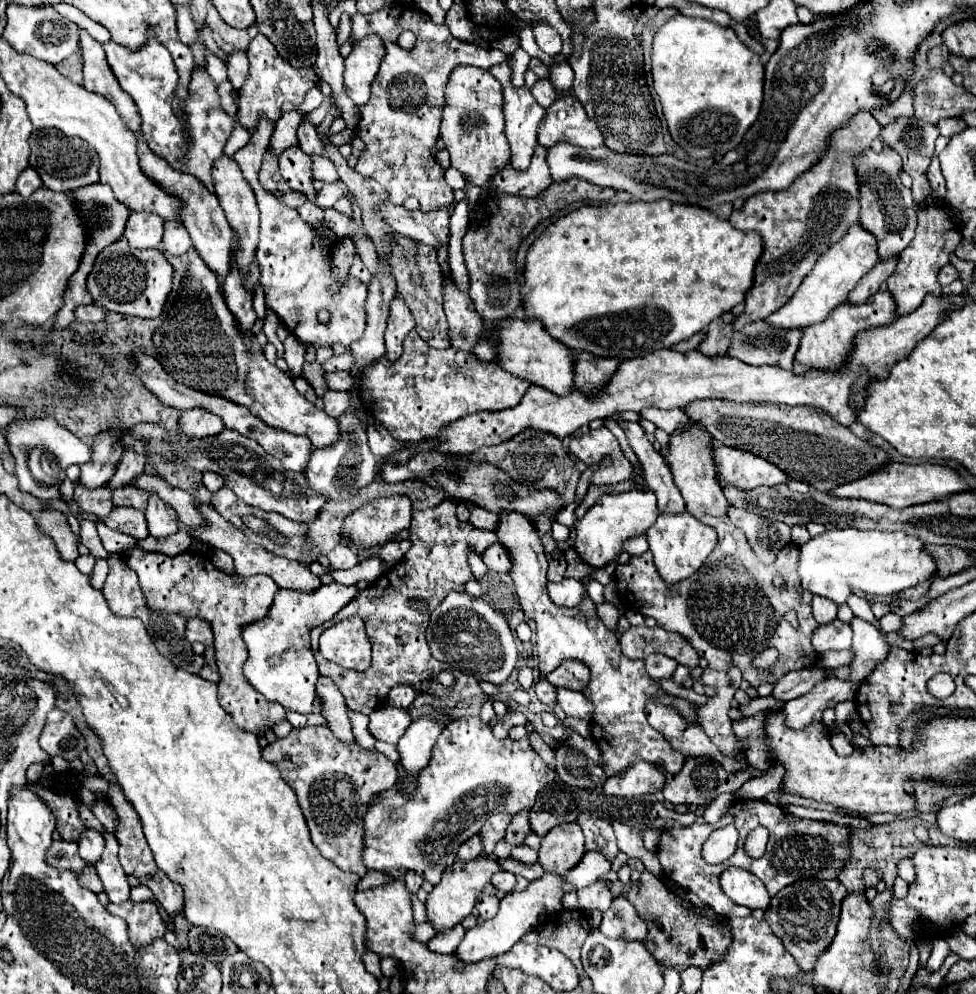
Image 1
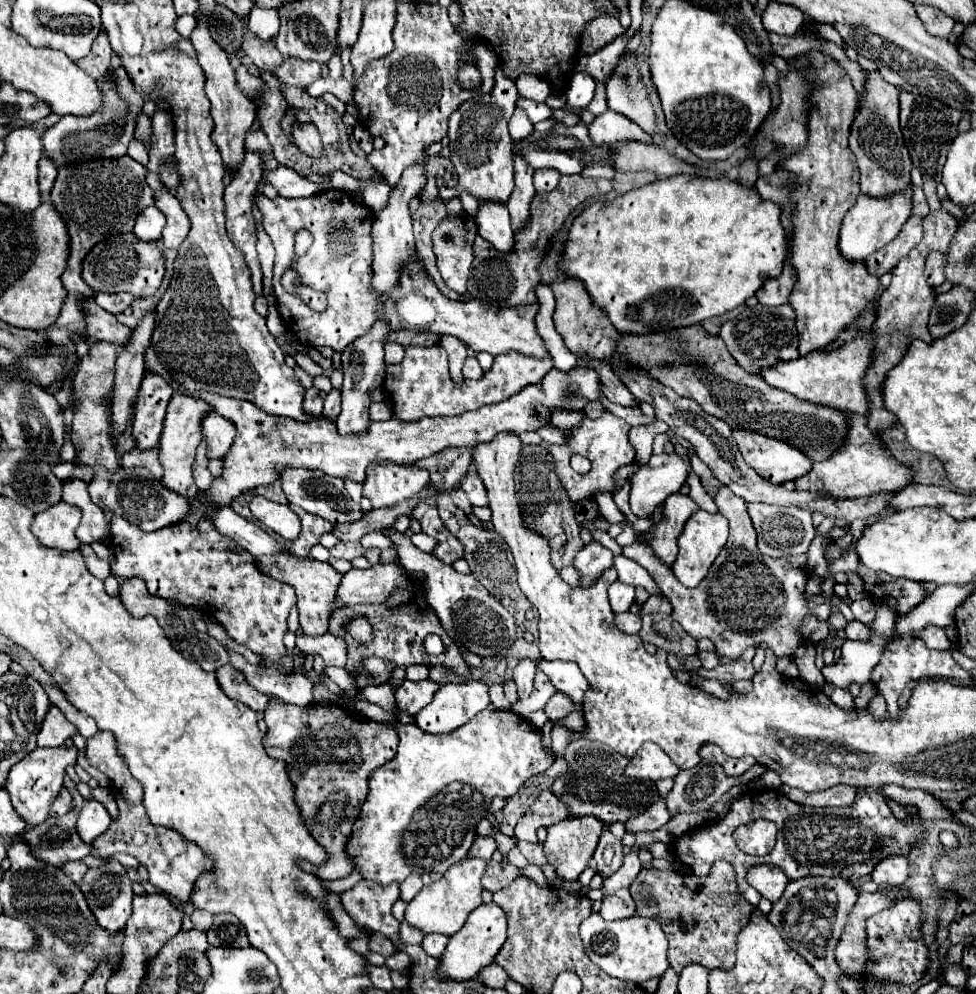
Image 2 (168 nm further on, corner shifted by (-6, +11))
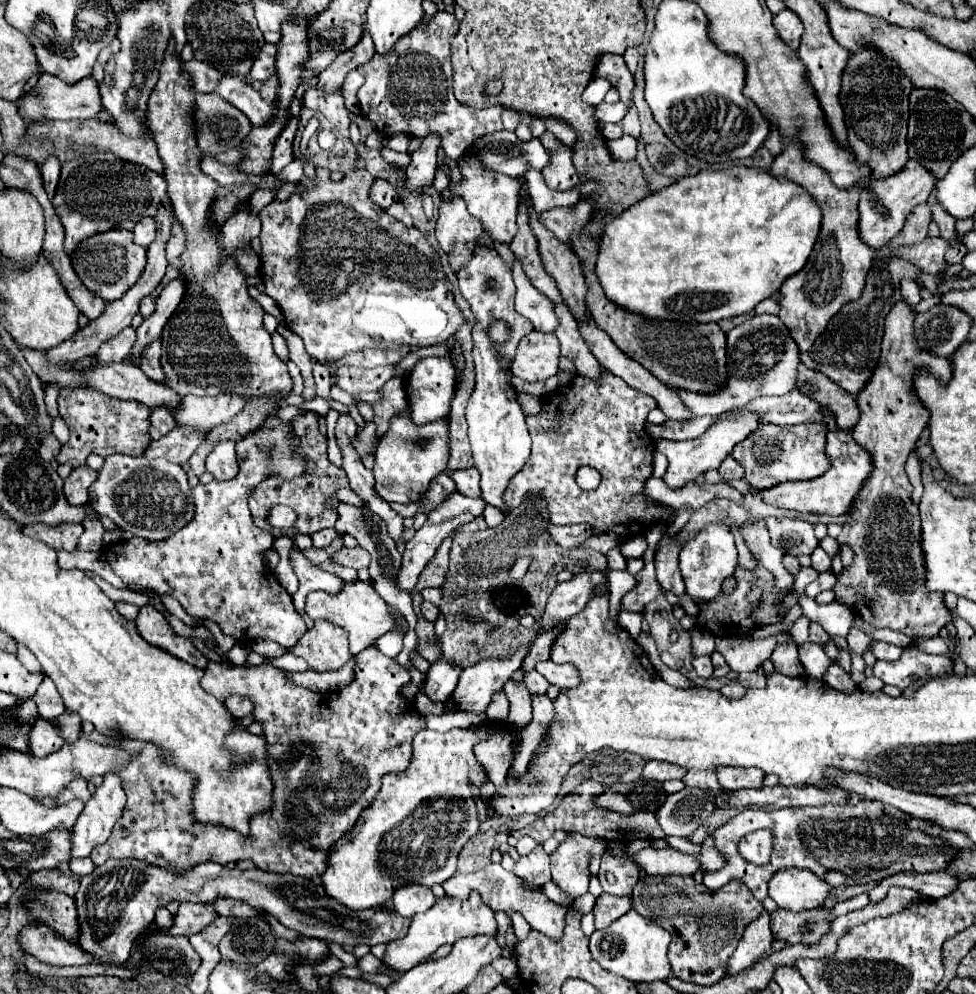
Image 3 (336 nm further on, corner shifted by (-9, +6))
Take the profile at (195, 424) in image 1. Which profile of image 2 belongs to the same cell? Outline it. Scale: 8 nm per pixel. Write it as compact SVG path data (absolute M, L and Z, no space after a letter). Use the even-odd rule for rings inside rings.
M207 413L207 417L203 419L203 439L209 445L207 457L209 459L223 459L225 453L229 451L229 447L233 445L233 437L235 437L235 425L231 425L231 421L227 421L225 417L217 415L217 413Z

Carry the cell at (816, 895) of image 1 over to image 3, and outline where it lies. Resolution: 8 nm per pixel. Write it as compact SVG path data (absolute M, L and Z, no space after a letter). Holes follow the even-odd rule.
M826 908L804 912L776 910L770 914L770 926L778 940L786 940L788 944L814 944L830 930L830 920Z

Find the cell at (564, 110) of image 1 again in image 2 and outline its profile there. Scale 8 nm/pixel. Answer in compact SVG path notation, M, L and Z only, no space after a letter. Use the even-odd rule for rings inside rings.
M605 111L601 115L595 117L595 121L591 123L591 133L589 137L597 143L615 143L615 141L651 141L651 137L641 131L639 125L635 125L633 121L629 121L627 117L615 113L615 111Z

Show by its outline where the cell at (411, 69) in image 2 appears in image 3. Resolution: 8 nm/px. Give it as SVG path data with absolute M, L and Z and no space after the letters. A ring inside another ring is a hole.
M438 12L424 26L414 28L402 36L390 54L374 54L374 58L360 66L364 84L358 90L358 102L362 116L374 122L378 132L426 136L440 132L442 148L450 158L460 158L466 146L476 138L502 130L500 114L502 106L490 106L488 110L476 110L460 104L452 94L452 66L450 66L450 40L458 32L460 22L454 14Z

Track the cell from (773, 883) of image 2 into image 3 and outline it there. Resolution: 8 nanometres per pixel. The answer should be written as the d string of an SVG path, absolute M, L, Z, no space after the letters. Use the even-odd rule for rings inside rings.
M786 868L778 870L768 882L768 896L778 908L802 912L824 906L826 900L832 898L832 886L810 870Z

